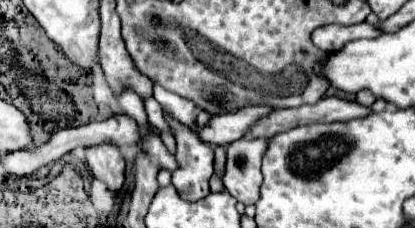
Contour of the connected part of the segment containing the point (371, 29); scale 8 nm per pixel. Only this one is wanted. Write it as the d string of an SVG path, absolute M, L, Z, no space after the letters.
M367 22L353 24L353 26L325 24L325 26L315 28L311 32L311 38L313 38L313 44L321 48L323 52L333 52L333 50L339 50L345 42L359 40L359 38L375 38L377 34L381 34L377 26L371 26Z

